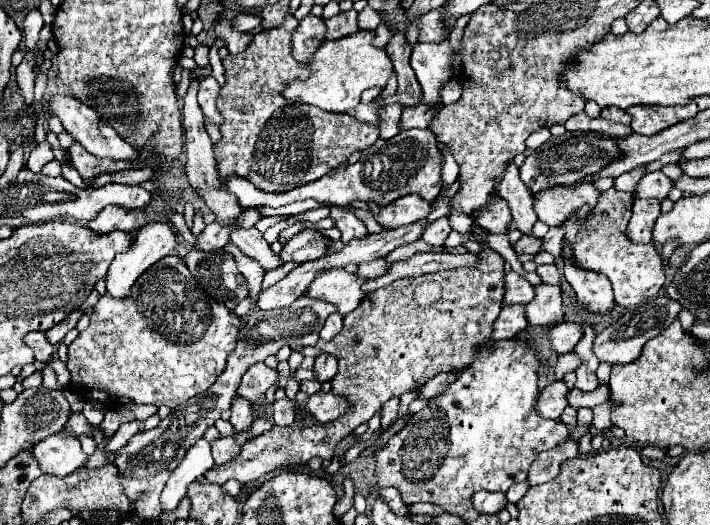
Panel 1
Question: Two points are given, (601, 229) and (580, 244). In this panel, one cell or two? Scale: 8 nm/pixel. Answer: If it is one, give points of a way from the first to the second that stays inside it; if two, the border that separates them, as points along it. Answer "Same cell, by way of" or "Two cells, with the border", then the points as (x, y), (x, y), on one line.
Same cell, by way of (593, 240)

